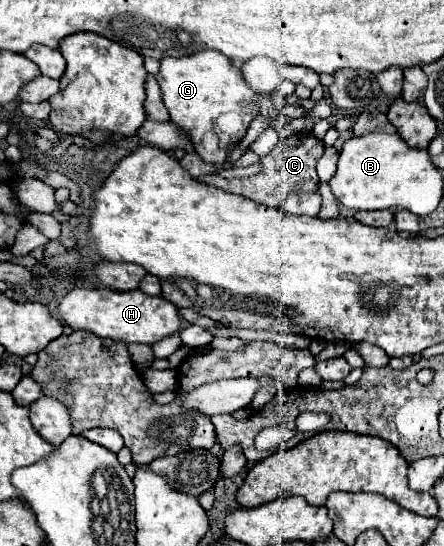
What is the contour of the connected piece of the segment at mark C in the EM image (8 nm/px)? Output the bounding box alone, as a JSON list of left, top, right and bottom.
[198,132,324,208]

